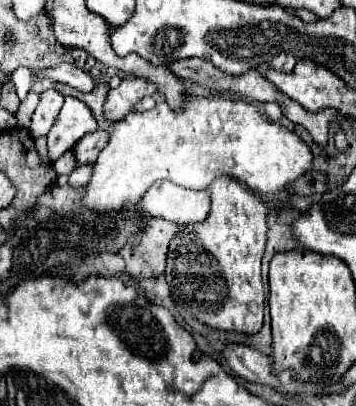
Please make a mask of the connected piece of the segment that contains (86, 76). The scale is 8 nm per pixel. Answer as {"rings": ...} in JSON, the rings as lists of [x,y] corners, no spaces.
{"rings":[[[68,63],[60,65],[60,67],[54,67],[54,69],[46,69],[44,73],[36,75],[34,79],[44,79],[44,77],[60,81],[60,83],[66,83],[66,85],[82,91],[82,93],[92,91],[94,85],[96,85],[94,79],[90,77],[90,73],[86,73],[86,71],[82,71],[82,69],[74,67],[74,65],[68,65]]]}

